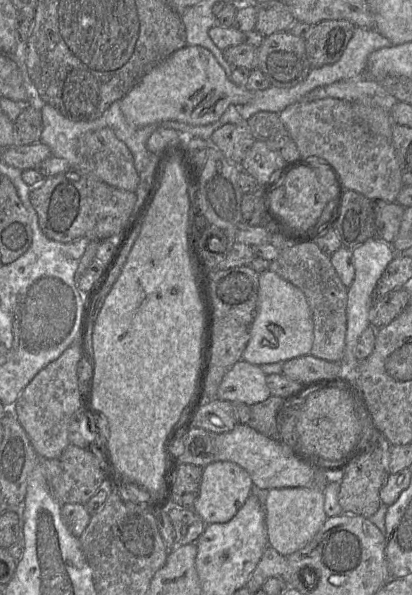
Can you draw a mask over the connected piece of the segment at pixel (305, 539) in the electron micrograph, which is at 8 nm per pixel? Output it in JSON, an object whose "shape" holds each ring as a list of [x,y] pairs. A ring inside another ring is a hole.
{"shape":[[[271,489],[262,496],[269,546],[280,555],[288,555],[305,547],[321,529],[328,516],[324,510],[325,495],[320,489]]]}

